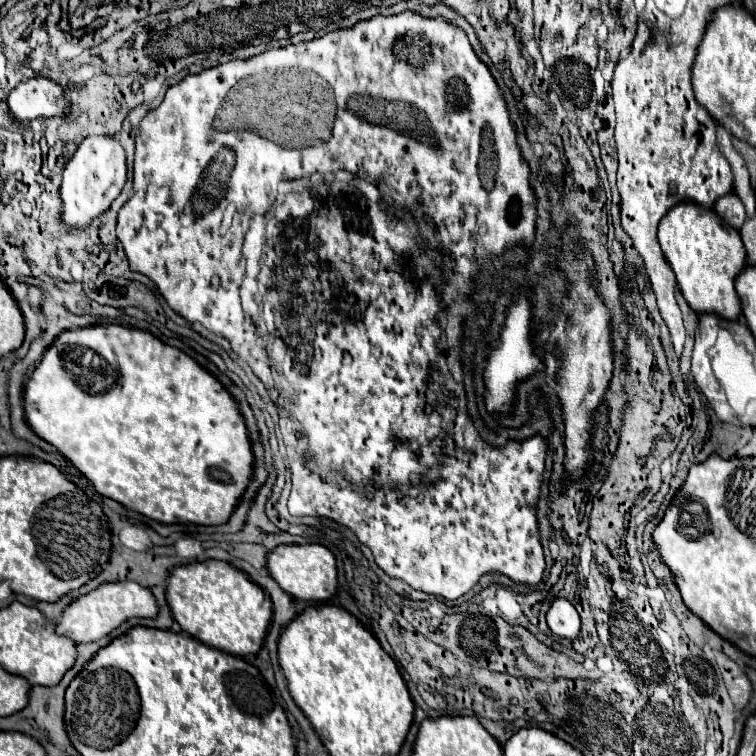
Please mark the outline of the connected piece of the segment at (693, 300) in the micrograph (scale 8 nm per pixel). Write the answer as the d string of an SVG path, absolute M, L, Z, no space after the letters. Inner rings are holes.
M681 202L671 208L659 222L659 244L677 276L677 284L687 304L699 314L717 314L737 320L741 302L735 292L735 278L745 268L745 246L735 228L723 224L719 216L693 202Z

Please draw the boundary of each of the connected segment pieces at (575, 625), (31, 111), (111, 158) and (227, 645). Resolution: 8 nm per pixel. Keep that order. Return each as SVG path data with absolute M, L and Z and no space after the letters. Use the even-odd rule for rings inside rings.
M557 598L547 610L547 624L553 634L575 640L581 630L579 614L575 612L573 604L565 598Z
M43 76L21 82L9 94L9 112L19 120L35 120L43 116L65 116L71 110L71 102L63 88Z
M87 136L73 158L67 162L61 184L63 198L63 220L67 226L87 228L93 218L103 214L109 204L121 194L123 184L127 180L127 164L125 150L121 142L113 136Z
M221 560L175 568L167 586L167 602L183 632L235 656L257 654L273 618L273 604L265 590L251 582L245 572Z

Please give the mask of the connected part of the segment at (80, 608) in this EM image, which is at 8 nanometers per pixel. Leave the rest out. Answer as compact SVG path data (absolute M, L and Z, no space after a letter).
M133 580L111 582L111 584L101 584L93 592L79 596L75 602L71 602L65 608L63 616L59 618L57 630L63 636L75 640L77 644L95 642L107 636L109 632L113 632L115 628L119 628L129 618L155 618L157 614L159 614L159 608L157 608L155 596L151 594L151 588L145 588Z

